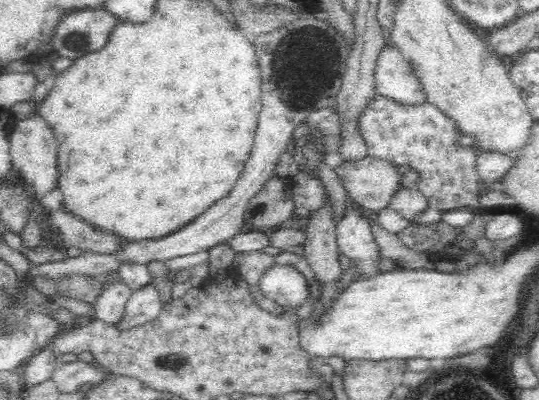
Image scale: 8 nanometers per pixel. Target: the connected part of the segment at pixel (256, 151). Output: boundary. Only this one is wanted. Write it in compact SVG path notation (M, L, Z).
M314 18L298 19L286 27L274 29L269 34L258 36L252 41L255 48L255 54L259 68L261 69L261 110L257 119L257 128L253 139L253 146L246 160L242 175L232 188L232 191L216 203L213 203L203 214L200 214L194 221L188 223L187 226L158 240L148 240L140 242L123 242L122 245L114 252L86 252L79 257L68 258L67 260L58 263L46 263L36 267L33 265L28 276L25 276L27 281L31 281L31 277L37 273L42 273L46 276L55 279L62 274L86 274L86 275L112 275L118 273L122 265L132 263L133 265L141 266L148 265L152 261L166 262L175 257L196 254L202 250L209 251L211 248L219 245L219 243L229 243L236 235L240 235L244 231L246 219L243 216L247 205L251 198L262 189L265 181L275 175L275 163L279 159L279 155L286 152L287 145L292 141L292 133L300 123L303 123L308 115L313 111L322 108L335 108L337 106L336 96L339 94L344 74L347 69L348 42L340 37L332 27L323 21Z

